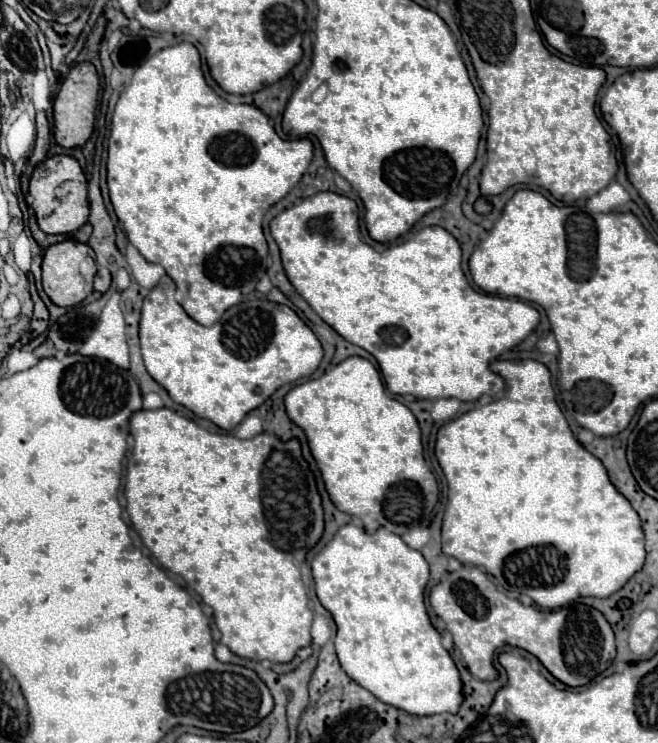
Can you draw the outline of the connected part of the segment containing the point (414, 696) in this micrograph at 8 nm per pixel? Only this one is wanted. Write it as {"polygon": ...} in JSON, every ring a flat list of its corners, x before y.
{"polygon":[[345,524,315,556,311,572,315,578,317,598,331,612,337,626,335,652,349,678,353,678,359,686,365,686,365,690,381,702,413,716,455,714,459,710,463,700,459,672,449,652,441,646,441,636,431,626,423,602,429,566,421,552,409,548,397,534,387,532,385,528,379,528,375,534,367,534,357,524]]}

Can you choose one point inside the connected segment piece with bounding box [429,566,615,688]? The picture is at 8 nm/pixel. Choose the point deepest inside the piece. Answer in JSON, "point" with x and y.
{"point":[576,644]}

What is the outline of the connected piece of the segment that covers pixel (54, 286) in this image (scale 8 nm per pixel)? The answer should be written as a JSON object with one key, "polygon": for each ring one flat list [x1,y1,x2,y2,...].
{"polygon":[[63,240,53,244,43,254,43,290,57,306,73,306,79,304,87,294,93,292,93,276,97,272,95,252,81,242]]}

